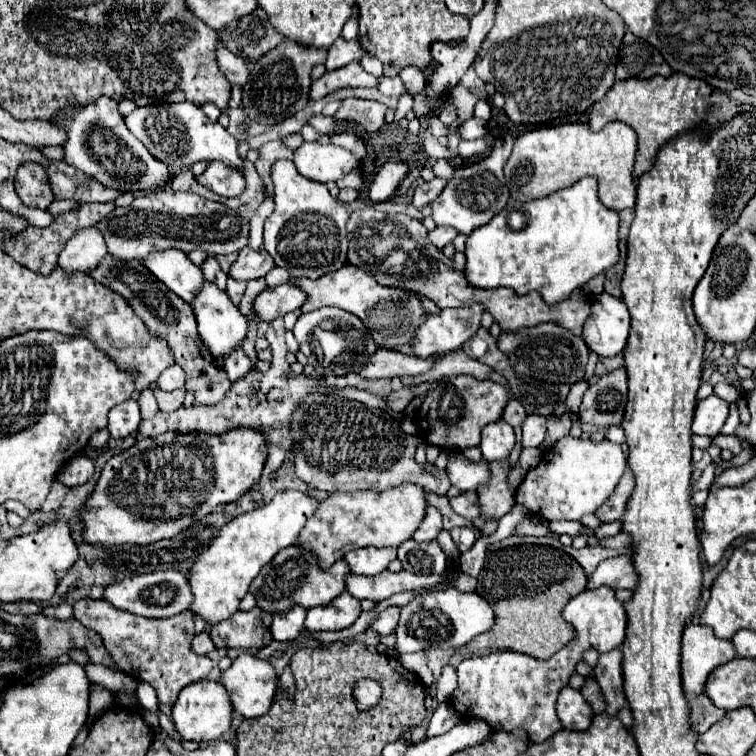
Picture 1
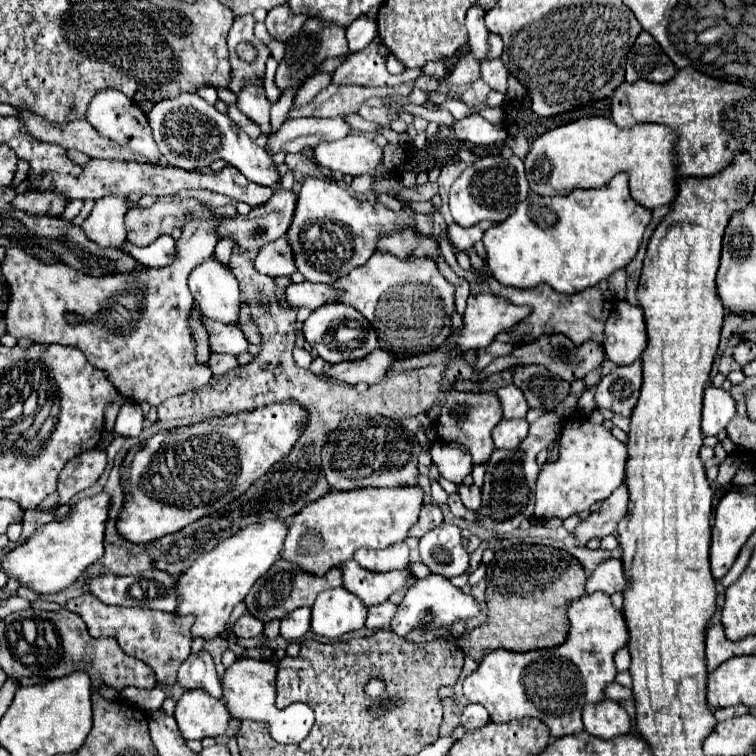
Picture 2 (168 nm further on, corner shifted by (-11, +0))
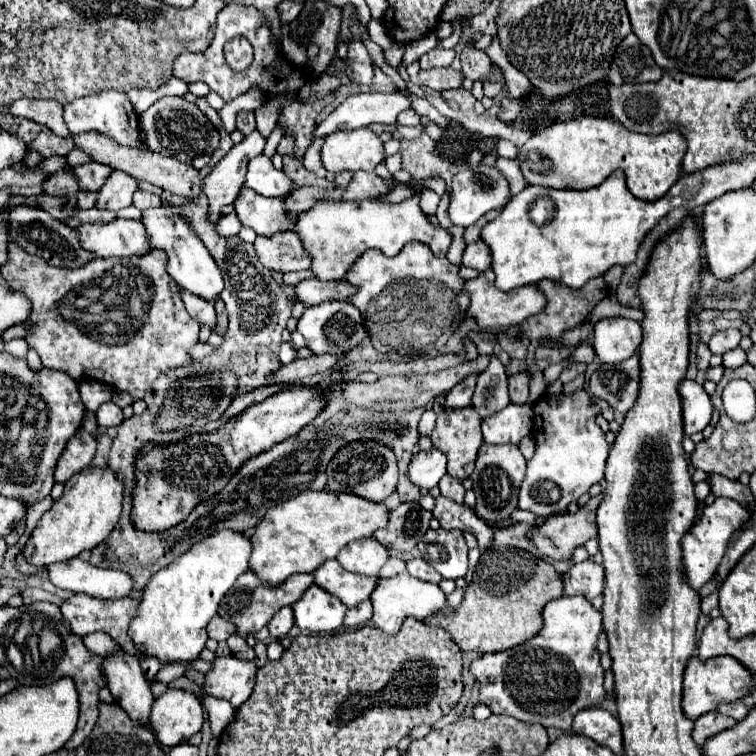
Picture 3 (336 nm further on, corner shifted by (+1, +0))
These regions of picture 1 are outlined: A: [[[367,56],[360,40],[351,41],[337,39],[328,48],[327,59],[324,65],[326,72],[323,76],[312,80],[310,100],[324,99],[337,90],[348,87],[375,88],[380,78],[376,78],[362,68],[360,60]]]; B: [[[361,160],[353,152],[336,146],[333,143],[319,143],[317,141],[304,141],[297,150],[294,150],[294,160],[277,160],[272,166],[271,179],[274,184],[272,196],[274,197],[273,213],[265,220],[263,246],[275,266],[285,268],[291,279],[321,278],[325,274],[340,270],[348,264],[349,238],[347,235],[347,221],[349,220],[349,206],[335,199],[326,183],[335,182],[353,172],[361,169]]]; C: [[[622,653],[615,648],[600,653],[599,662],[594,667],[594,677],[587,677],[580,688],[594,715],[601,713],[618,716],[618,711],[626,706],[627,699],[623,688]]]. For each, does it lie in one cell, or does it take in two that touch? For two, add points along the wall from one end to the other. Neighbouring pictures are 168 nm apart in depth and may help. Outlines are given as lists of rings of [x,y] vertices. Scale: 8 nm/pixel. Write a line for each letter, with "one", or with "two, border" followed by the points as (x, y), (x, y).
A: two, border (359, 61), (350, 61), (341, 67), (326, 71)
B: two, border (292, 160), (300, 173), (325, 184)
C: two, border (594, 676), (603, 694), (606, 712)

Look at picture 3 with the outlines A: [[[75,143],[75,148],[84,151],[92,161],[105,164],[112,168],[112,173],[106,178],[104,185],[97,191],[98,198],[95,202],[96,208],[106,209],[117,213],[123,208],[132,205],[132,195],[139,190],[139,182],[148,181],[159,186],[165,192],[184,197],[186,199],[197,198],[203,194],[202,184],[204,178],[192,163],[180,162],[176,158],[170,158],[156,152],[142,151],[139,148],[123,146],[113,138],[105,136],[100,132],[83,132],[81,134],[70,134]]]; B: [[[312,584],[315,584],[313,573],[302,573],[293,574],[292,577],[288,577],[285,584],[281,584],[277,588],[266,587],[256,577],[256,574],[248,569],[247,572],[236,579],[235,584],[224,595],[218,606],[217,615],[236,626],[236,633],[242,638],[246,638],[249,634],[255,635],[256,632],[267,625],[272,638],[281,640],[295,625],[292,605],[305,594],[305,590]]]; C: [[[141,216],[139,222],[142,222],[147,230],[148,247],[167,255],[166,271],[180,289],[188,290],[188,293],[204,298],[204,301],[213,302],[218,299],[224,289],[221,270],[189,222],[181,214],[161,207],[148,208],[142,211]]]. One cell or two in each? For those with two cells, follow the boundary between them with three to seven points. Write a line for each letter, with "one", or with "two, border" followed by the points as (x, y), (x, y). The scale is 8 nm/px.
A: two, border (113, 169), (122, 169), (139, 181)
B: two, border (290, 607), (284, 605), (267, 624)
C: one

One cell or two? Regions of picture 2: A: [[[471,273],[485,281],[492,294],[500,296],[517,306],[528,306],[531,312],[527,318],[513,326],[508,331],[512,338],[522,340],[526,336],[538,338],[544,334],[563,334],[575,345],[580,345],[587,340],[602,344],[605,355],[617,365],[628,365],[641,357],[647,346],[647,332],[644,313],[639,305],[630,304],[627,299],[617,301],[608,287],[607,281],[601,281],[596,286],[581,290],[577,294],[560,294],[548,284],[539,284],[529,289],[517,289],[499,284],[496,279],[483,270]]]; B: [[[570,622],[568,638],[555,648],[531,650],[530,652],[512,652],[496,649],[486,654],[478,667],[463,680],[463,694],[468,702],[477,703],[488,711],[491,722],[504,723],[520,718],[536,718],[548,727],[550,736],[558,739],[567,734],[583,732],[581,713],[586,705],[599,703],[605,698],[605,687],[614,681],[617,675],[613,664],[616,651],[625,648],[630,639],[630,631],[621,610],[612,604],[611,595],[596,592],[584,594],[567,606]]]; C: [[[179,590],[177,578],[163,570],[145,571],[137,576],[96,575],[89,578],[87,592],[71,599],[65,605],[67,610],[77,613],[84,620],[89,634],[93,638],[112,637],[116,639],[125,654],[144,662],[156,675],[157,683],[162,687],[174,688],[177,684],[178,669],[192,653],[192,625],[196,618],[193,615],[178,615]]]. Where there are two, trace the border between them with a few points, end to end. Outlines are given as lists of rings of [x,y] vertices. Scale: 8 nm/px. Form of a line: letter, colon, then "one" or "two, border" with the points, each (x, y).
A: two, border (617, 301), (604, 322), (601, 342)
B: one
C: two, border (87, 592), (92, 593), (108, 604), (143, 606), (175, 613)

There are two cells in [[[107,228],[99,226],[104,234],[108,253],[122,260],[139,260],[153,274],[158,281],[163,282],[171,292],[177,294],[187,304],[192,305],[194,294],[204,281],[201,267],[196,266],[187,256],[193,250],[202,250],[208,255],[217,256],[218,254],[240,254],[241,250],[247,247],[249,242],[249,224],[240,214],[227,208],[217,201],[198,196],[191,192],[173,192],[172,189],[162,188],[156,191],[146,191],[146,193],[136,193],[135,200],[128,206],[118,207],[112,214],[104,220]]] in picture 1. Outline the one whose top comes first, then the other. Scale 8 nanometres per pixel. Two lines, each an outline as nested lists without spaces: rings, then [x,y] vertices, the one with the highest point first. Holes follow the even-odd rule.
[[[162,188],[136,193],[128,206],[118,207],[104,220],[107,228],[99,226],[104,234],[108,253],[122,260],[143,261],[151,251],[173,248],[183,252],[202,250],[208,255],[240,254],[249,242],[249,224],[240,214],[217,201],[191,192],[173,192]]]
[[[173,248],[151,251],[142,263],[171,292],[192,305],[194,294],[202,286],[204,277],[201,267],[196,266],[186,252]]]

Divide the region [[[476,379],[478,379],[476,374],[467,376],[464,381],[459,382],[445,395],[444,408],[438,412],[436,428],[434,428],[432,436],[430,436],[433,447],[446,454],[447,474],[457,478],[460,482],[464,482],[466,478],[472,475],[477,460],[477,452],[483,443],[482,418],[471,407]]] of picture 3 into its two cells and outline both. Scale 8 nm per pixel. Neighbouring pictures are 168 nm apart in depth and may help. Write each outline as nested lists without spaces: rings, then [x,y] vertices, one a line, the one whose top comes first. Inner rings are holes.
[[[472,374],[471,376],[467,376],[464,381],[459,382],[457,386],[454,386],[454,388],[445,395],[446,399],[443,410],[459,410],[459,408],[471,406],[476,379],[478,379],[478,375]]]
[[[471,406],[459,408],[459,410],[440,410],[437,414],[436,428],[432,432],[433,447],[446,454],[447,474],[464,482],[472,475],[477,460],[477,452],[482,446],[483,437],[481,431],[482,418]]]

